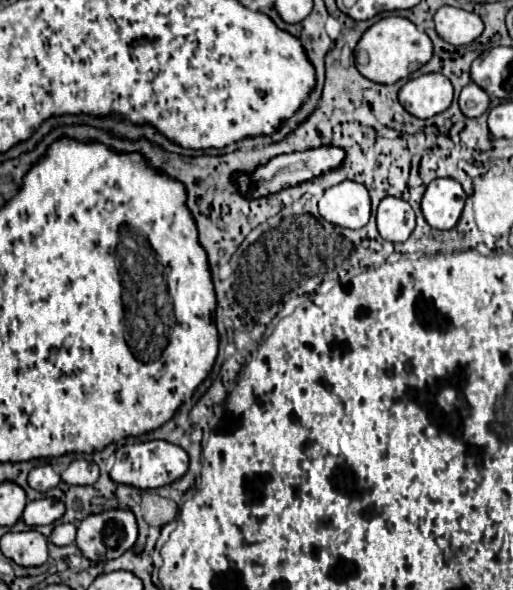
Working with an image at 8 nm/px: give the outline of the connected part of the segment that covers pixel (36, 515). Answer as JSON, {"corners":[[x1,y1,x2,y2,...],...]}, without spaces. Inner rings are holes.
{"corners":[[44,497,38,501,30,501,24,509,24,523,30,527,38,527,38,525,50,525,54,521,58,521,64,515,64,503,52,497]]}

